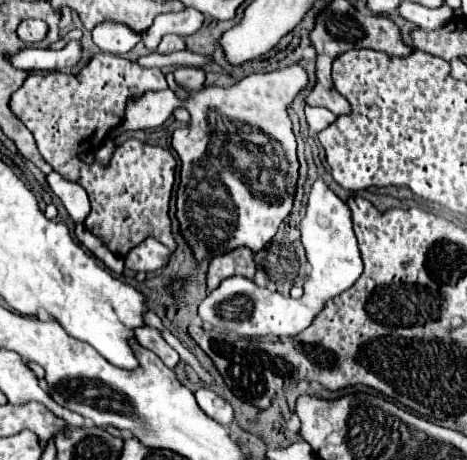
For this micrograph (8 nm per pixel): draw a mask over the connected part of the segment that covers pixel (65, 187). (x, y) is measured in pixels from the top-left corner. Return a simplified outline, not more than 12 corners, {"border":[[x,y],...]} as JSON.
{"border":[[46,177],[74,223],[84,223],[90,201],[84,187],[60,177]]}

